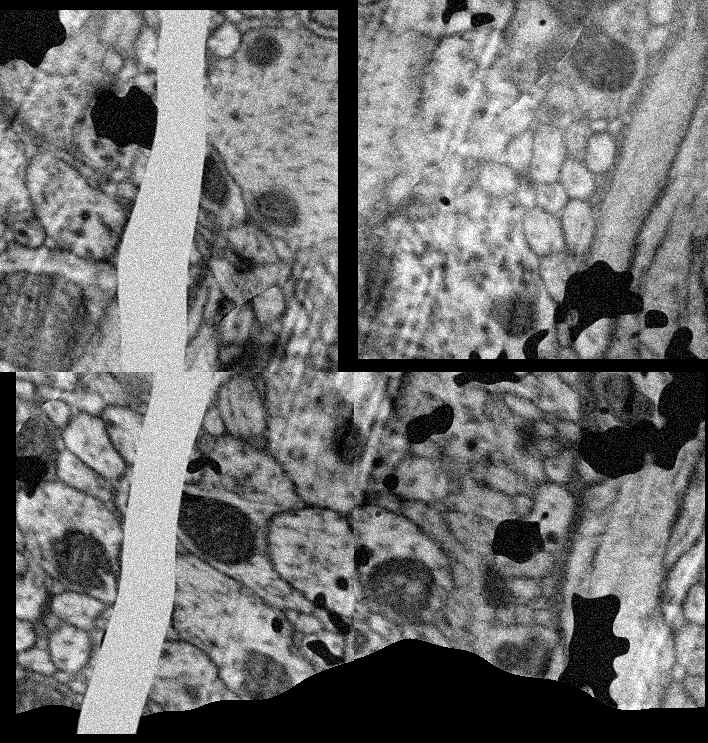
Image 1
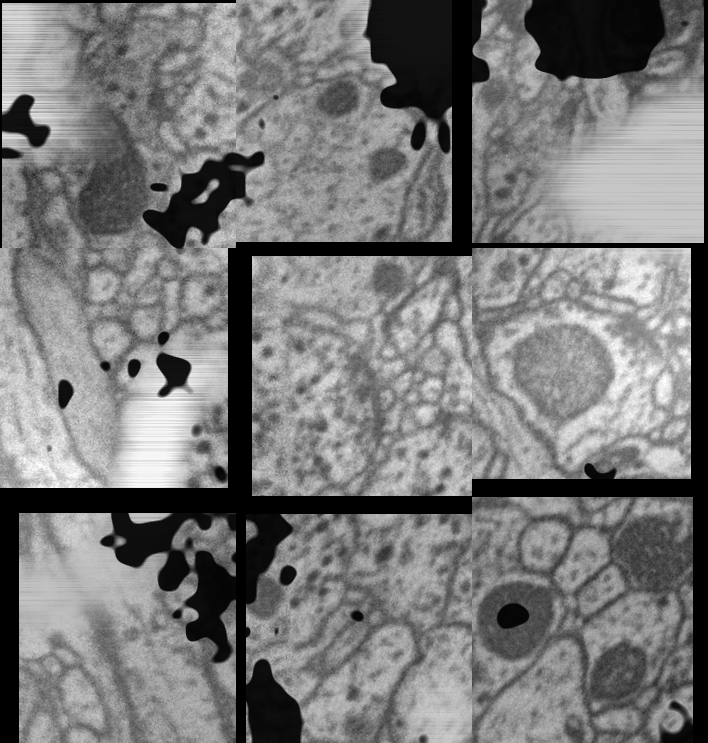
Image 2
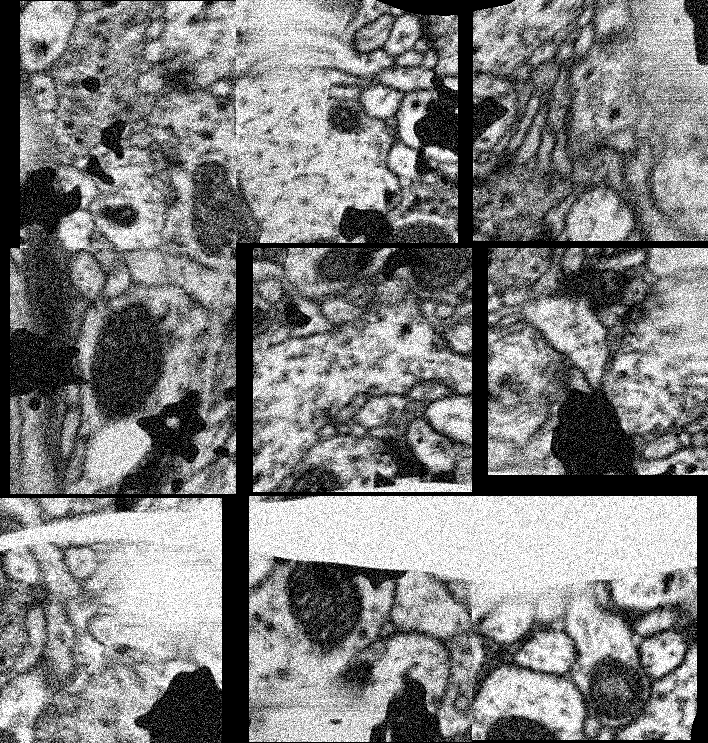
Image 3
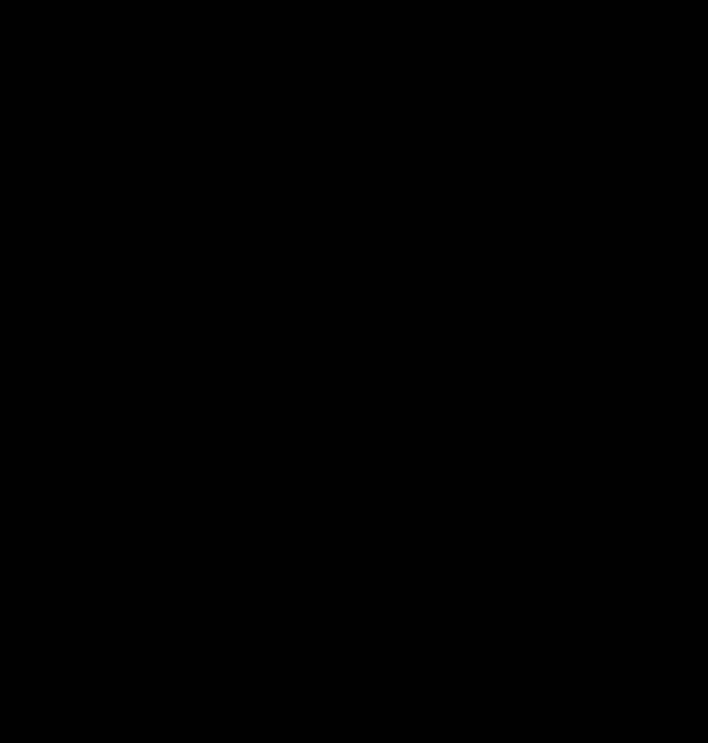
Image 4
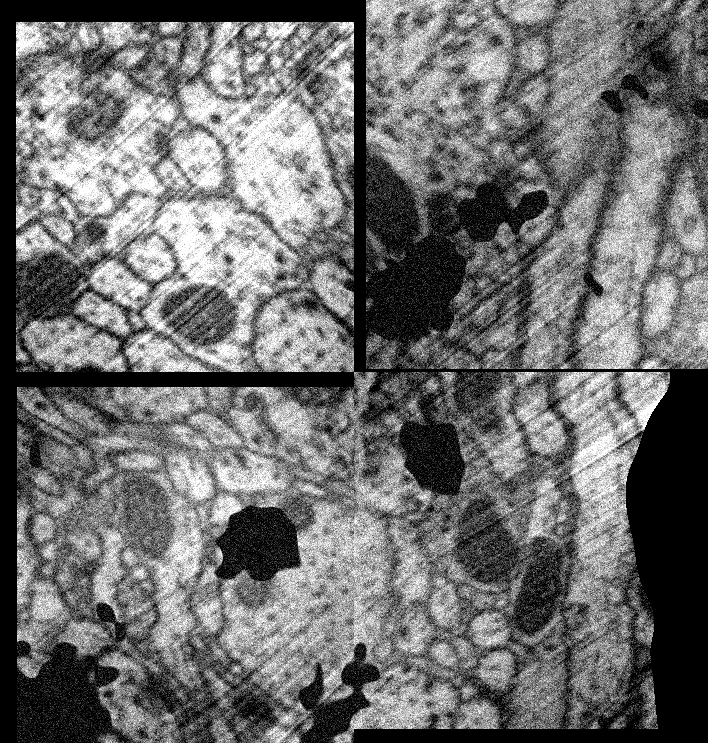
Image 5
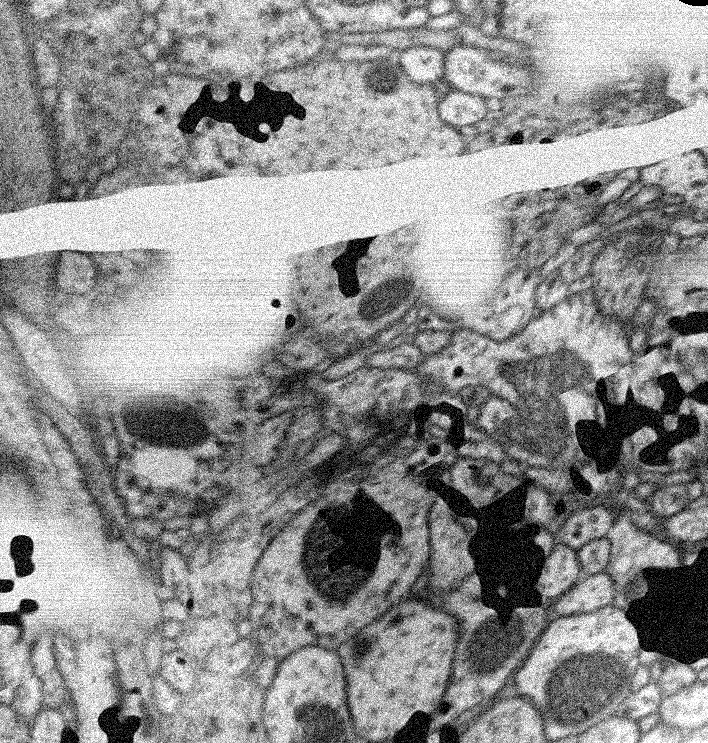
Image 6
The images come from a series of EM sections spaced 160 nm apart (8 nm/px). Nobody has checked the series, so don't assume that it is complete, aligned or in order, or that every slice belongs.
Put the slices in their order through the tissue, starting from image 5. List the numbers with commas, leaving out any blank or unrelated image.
5, 2, 1, 6, 3

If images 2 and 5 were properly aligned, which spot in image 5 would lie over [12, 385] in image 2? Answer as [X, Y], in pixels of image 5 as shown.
[594, 707]

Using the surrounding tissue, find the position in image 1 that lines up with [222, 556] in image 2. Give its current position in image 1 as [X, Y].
[531, 410]

